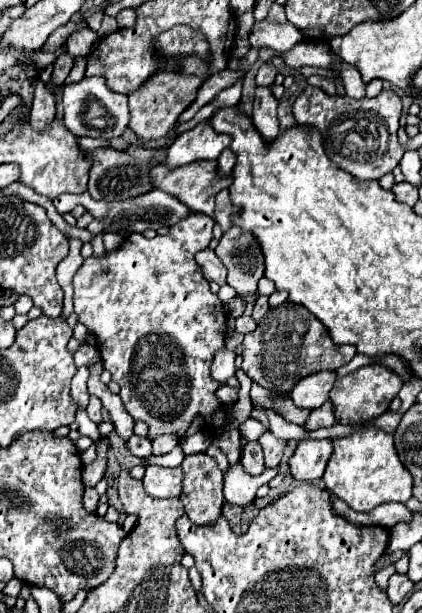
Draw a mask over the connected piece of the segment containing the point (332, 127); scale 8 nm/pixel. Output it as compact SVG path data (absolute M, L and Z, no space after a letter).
M307 86L293 104L293 116L297 124L313 126L323 136L323 148L327 156L343 170L353 176L379 180L383 174L391 172L405 150L397 140L399 118L401 118L401 98L393 90L381 90L375 98L349 98L341 94L327 94L321 88Z

